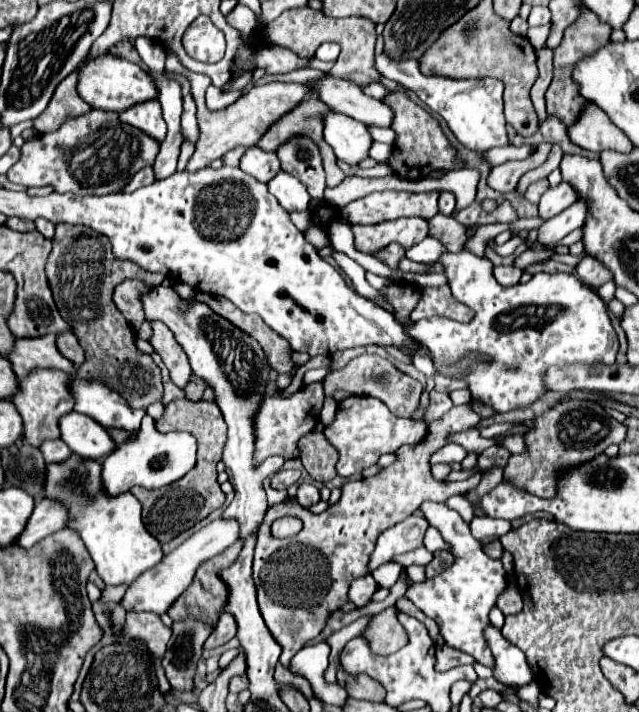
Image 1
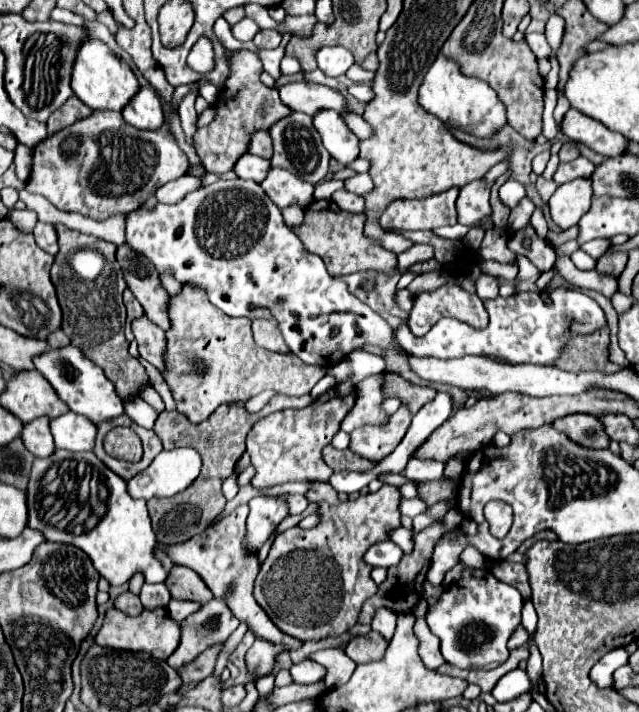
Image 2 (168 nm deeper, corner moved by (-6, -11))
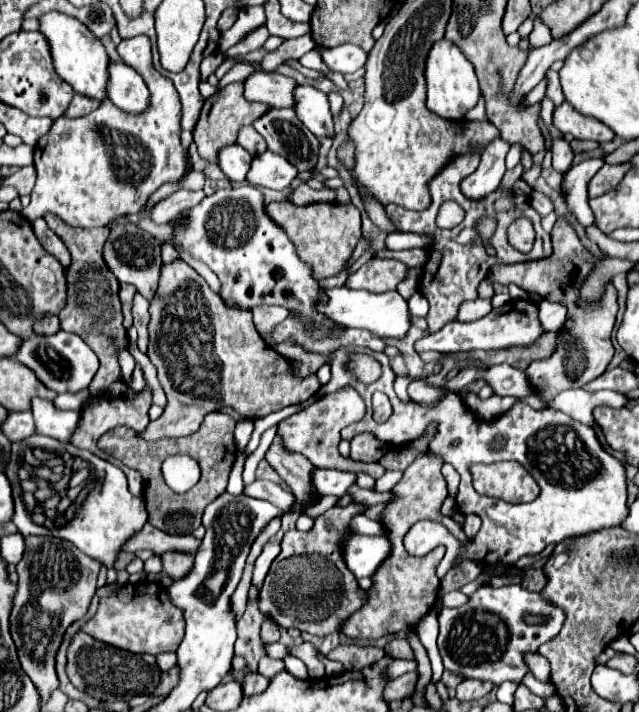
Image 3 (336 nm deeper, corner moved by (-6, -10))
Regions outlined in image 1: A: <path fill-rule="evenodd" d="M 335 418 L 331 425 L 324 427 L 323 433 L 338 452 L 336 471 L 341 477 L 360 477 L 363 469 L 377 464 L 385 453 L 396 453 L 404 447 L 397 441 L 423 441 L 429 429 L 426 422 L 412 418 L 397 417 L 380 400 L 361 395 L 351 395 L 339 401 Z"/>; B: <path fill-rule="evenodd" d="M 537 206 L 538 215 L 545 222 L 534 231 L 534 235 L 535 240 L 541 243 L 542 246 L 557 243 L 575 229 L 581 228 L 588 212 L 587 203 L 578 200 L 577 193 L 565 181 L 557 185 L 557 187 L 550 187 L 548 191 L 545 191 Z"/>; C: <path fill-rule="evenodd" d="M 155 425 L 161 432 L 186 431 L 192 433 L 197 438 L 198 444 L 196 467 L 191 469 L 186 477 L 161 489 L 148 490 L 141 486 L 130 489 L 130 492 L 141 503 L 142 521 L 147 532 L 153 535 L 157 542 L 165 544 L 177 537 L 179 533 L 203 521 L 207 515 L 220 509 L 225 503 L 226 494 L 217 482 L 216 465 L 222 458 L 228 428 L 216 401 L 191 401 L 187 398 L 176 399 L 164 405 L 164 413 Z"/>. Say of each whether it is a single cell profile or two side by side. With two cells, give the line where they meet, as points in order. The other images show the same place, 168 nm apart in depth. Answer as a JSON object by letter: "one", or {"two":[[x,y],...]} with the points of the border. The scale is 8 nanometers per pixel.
{"A":"one","B":{"two":[[577,200],[561,212],[545,220]]},"C":"one"}

